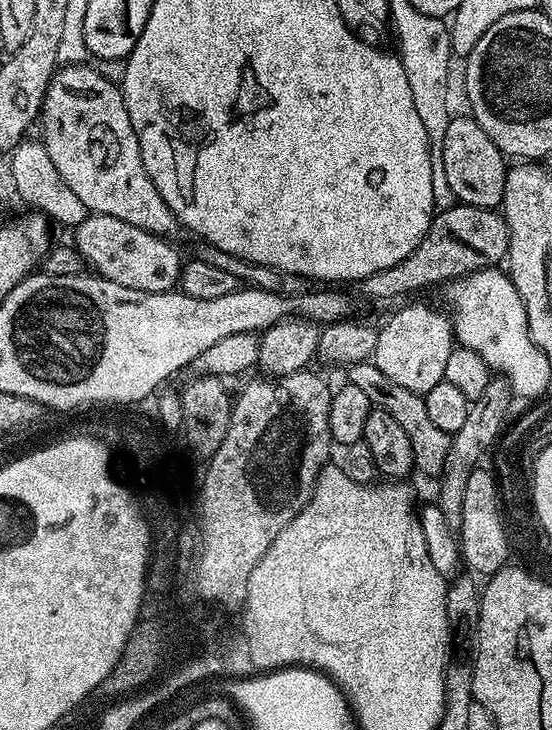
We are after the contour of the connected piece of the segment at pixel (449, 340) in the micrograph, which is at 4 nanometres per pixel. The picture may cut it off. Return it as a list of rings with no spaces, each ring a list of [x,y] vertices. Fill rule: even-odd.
[[[408,304],[400,308],[388,321],[378,328],[378,346],[374,362],[390,382],[398,382],[398,386],[435,386],[441,387],[446,370],[446,362],[450,359],[450,350],[454,346],[452,322],[447,311],[439,312],[428,304]]]

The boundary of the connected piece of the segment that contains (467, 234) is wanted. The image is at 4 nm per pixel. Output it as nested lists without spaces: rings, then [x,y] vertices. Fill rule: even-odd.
[[[459,202],[451,208],[437,211],[432,217],[426,238],[398,266],[378,270],[366,278],[355,281],[354,288],[368,300],[396,300],[423,288],[443,286],[459,276],[469,276],[483,268],[497,267],[508,254],[508,227],[503,215],[490,208],[475,208]]]

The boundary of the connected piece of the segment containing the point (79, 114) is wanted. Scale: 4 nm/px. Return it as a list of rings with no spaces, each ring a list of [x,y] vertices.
[[[87,63],[66,64],[52,75],[38,117],[39,123],[44,123],[46,153],[89,213],[118,218],[154,236],[172,238],[182,225],[162,202],[162,194],[142,166],[138,134],[130,122],[121,85],[111,84],[102,73],[88,67]]]

